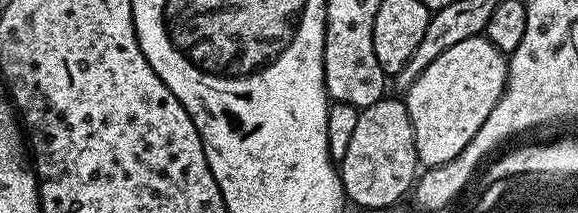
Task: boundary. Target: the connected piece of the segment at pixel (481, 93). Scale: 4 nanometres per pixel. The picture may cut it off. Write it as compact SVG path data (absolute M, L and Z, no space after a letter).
M484 34L467 37L467 41L459 41L459 45L451 45L447 53L439 53L423 73L404 92L403 102L411 117L411 125L415 133L415 149L417 162L422 168L438 167L463 153L467 141L479 133L479 125L487 121L487 113L495 109L499 97L505 92L505 82L509 76L509 65L506 56Z

